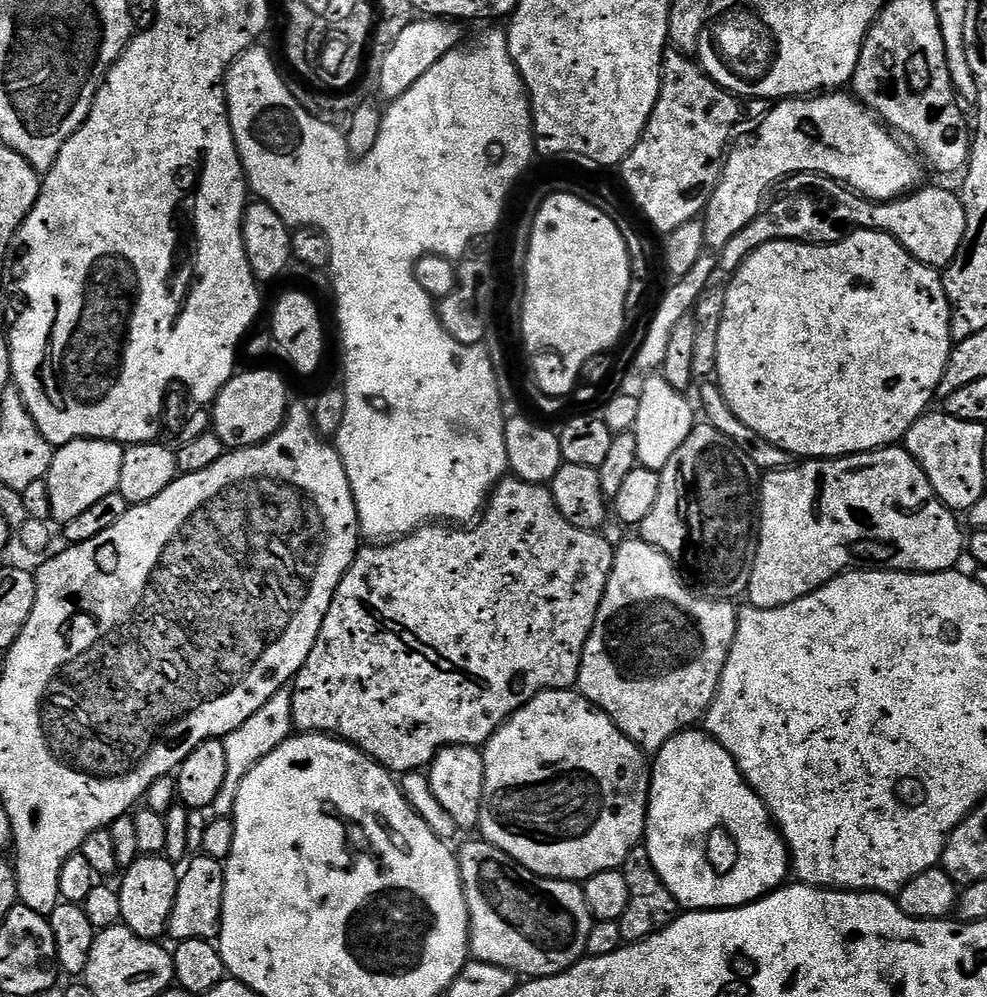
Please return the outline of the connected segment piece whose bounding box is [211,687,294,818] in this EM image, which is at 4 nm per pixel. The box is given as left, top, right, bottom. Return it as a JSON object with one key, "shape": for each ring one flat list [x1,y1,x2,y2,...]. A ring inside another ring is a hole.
{"shape":[[287,687,278,690,278,694,274,694,274,698,270,698,270,702,266,702,266,706,262,706,262,710,258,710,258,714,246,718,246,722,242,722,242,726,238,726,238,730,223,737,226,750,226,782,222,782,222,790,218,790,218,798,214,798,211,807,211,811,217,817,231,817,238,786,242,786,242,778,246,778,246,774,250,774,250,770,254,766,258,766,258,762,262,762,262,758,266,758,266,754,278,750,278,746,282,746,282,742,286,742,293,732,292,690,291,687]]}

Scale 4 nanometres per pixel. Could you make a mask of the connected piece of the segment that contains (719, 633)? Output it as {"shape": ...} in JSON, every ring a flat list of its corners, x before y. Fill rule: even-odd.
{"shape":[[639,538,628,540,624,545,619,545,616,548,612,573,604,591,604,597,600,603,600,609,596,615,592,633,588,636,588,641,582,654,580,679,578,681,579,691,591,704,601,708,636,745,644,749,645,753,655,754,660,751,662,745,670,737,677,736,678,733,691,729,703,721,704,713,708,711,708,707,712,704,712,699,716,696,720,675,726,666,726,658,730,654,730,646,734,642,737,615,738,608,735,603,726,600,706,600,703,596,693,591,682,579,680,573,677,572,675,564,672,563,669,556,662,554,657,548,650,546,646,541]]}

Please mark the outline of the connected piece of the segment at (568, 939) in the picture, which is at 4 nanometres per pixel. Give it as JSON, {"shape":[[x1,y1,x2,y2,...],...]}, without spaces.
{"shape":[[475,839,466,841,456,852,468,907,468,947,471,959,502,966,520,978,556,976,585,959,586,938,590,938,594,921,586,906,583,887,575,880,551,880,548,876,536,876,487,840]]}

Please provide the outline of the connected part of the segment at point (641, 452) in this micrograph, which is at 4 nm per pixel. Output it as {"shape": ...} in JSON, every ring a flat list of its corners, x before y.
{"shape":[[648,374,643,380,644,385,638,389,638,422,634,429,638,442,638,465,661,473,670,458,674,458,674,450,690,438,698,416,692,413,692,404,687,400,689,397,674,390,663,374]]}

